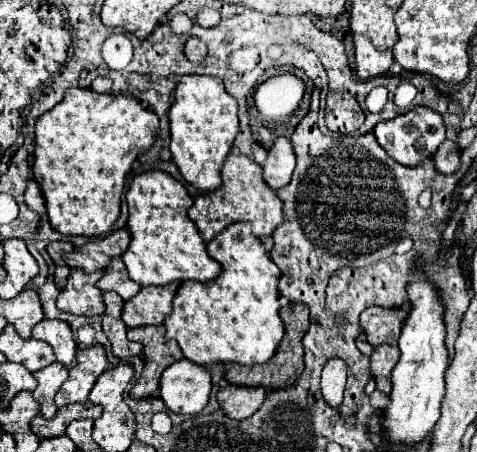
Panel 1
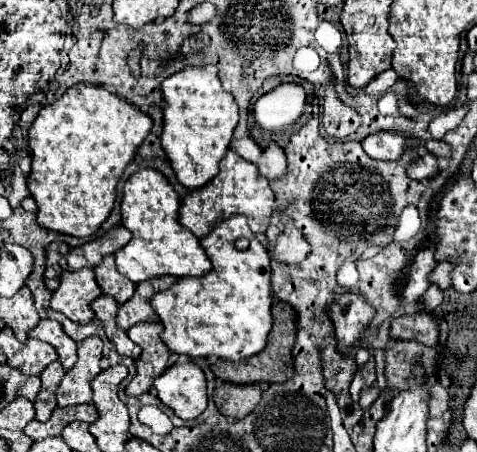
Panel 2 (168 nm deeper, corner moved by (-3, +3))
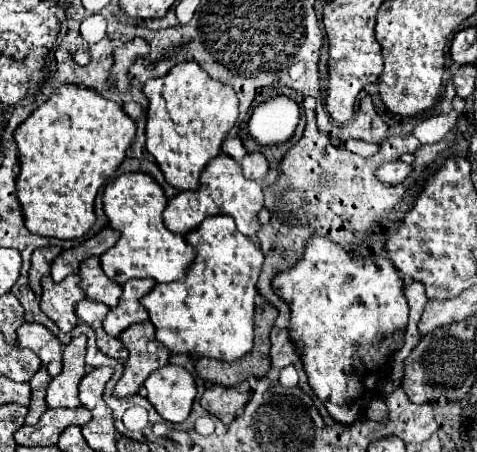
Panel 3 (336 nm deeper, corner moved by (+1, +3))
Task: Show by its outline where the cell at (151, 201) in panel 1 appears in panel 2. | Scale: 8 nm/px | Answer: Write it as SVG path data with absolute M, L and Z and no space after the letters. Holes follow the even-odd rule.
M140 169L126 181L122 193L122 225L132 233L132 239L126 247L116 251L114 257L116 269L124 277L132 283L142 283L162 275L202 277L212 271L212 263L200 247L200 239L180 225L180 197L160 171Z

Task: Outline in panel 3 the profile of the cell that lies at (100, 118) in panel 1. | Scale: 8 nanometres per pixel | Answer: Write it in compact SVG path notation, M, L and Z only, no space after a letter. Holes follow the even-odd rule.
M78 85L58 87L50 99L40 105L16 131L14 141L18 147L20 175L16 179L16 193L22 205L26 227L44 237L78 239L84 237L94 225L94 199L98 189L114 175L118 165L126 157L126 149L136 137L136 123L122 111L122 107L110 99L104 99L94 89Z

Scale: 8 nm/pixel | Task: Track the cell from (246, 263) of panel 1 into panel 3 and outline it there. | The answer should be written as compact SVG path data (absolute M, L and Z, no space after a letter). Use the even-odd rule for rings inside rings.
M212 215L200 223L190 235L184 237L188 245L194 247L196 259L188 265L186 275L172 283L156 283L156 287L144 295L140 301L146 307L152 325L156 327L156 339L170 353L202 355L220 361L236 361L252 349L254 339L254 297L256 281L264 255L248 237L236 231L236 223L228 215Z

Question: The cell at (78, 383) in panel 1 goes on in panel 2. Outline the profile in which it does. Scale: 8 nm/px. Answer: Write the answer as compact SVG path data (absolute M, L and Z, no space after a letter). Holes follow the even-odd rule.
M88 337L78 343L78 361L76 365L66 373L62 383L56 391L58 407L68 405L80 405L92 401L92 379L102 371L102 339L100 337Z

